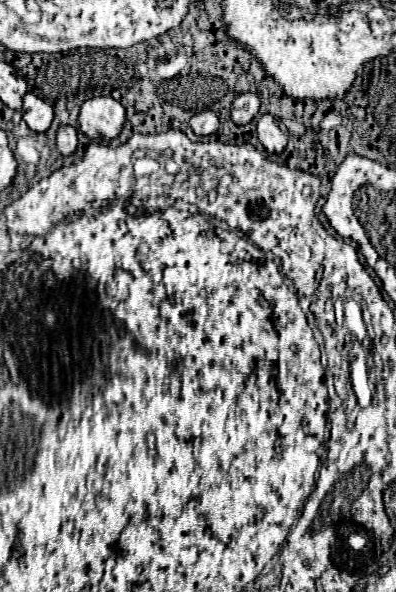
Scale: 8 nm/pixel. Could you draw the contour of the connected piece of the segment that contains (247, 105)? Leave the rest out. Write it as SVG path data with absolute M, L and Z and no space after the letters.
M255 93L239 95L235 99L235 103L231 105L231 121L235 125L239 125L239 127L251 123L259 113L259 105L261 105L261 101L259 101L259 97Z

